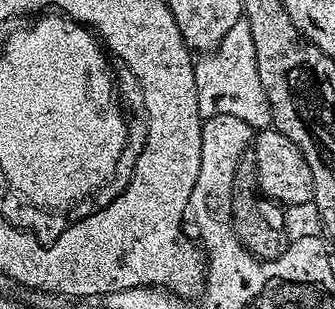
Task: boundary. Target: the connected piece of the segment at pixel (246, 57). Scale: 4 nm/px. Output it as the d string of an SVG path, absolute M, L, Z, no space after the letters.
M241 19L226 31L222 43L212 52L203 54L195 62L196 90L198 91L198 111L201 118L214 115L235 115L242 123L250 123L253 131L269 128L272 125L272 112L262 79L258 79L258 63L254 59L254 35L250 35L250 23Z

